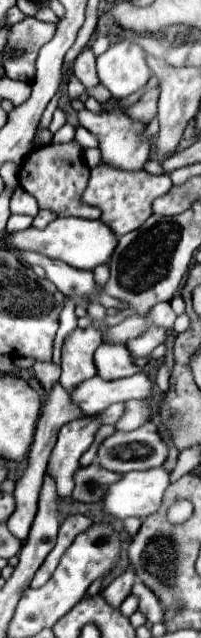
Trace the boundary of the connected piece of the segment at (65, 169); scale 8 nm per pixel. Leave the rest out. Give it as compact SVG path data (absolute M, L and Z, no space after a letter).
M71 140L67 144L47 144L47 146L39 146L33 148L33 152L23 160L21 164L23 170L19 170L19 180L21 180L21 188L27 190L31 196L35 196L39 208L49 208L55 210L59 216L79 216L79 218L99 218L101 212L85 202L81 202L81 194L85 190L85 186L89 180L89 168L83 162L83 150L81 146Z

